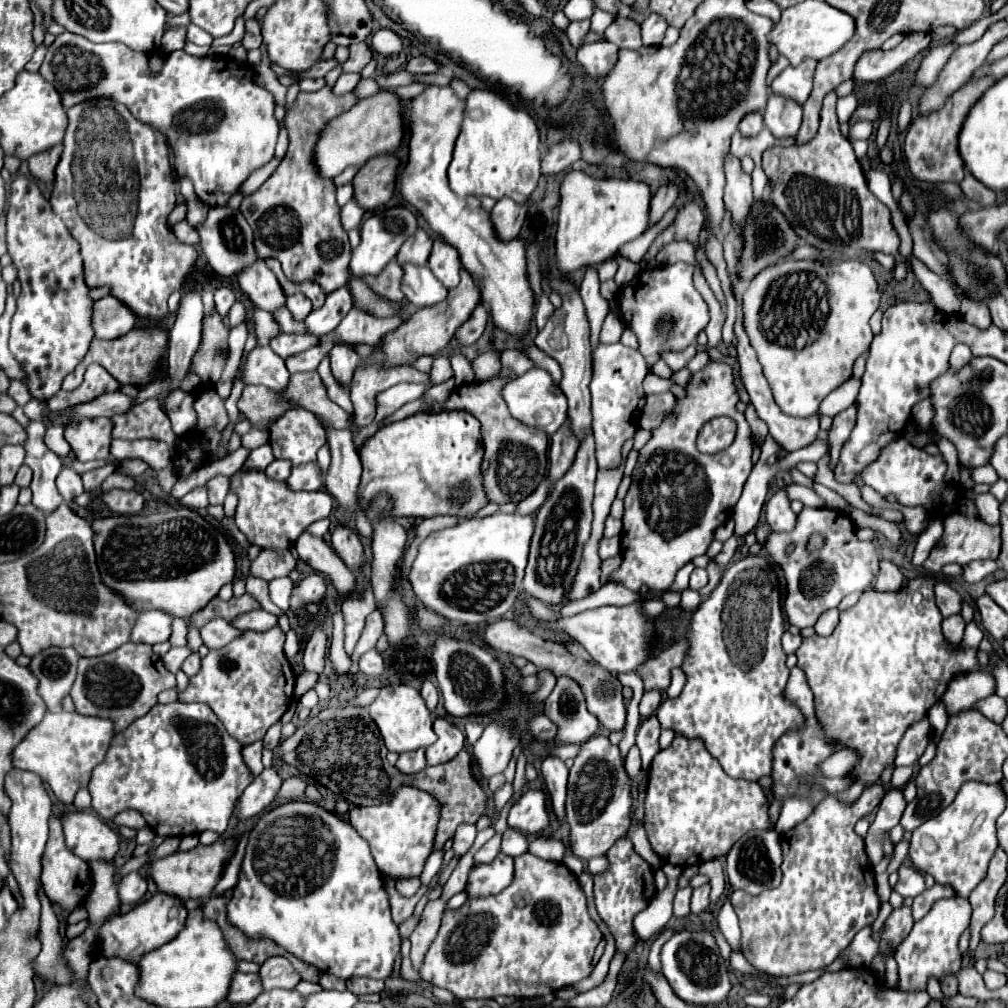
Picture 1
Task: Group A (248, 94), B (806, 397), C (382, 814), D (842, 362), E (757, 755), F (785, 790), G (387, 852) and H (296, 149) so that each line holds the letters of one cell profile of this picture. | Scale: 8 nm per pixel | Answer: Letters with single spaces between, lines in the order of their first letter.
A
B D
C G
E
F
H

